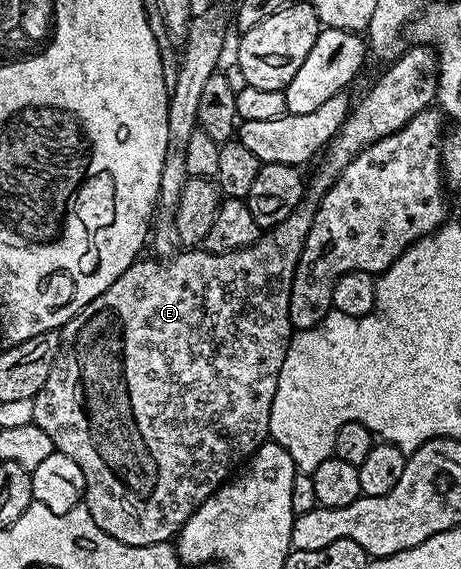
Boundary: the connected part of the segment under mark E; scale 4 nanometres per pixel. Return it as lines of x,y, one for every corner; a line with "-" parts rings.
422,46
426,48
410,48
402,57
399,58
395,64
390,64
382,72
382,77
371,86
370,90
363,96
362,101
355,103
351,109
347,120
342,124
341,130
338,131
337,136
330,141
328,147
325,149
324,155
321,157
322,165
318,168
318,173
314,176
314,181
311,179
308,184
308,191
301,204
298,205
297,210
292,214
288,214
288,218
284,218
284,222
280,222
269,230
263,231
259,235
255,244
250,244
247,248
241,248
235,252
207,252
205,250
182,250
169,258
153,258
154,260
145,260
139,258
134,261
132,266
128,266
128,270
124,270
124,274
120,274
120,278
116,278
116,282
112,282
112,286
108,286
108,290
104,290
104,294
100,294
96,298
92,298
92,302
88,302
88,306
84,306
84,310
77,312
62,329
60,329
60,343
58,346
58,357
56,362
52,362
52,374
48,374
48,382
44,382
44,386
34,396
34,418
33,423
40,426
40,430
44,430
44,434
48,434
48,438
52,438
55,449
57,451
68,454
68,458
72,458
72,462
76,462
76,466
80,466
80,471
84,474
84,482
86,483
86,495
84,497
84,507
88,510
90,515
90,523
95,524
99,532
108,534
112,538
116,538
120,542
124,542
128,546
152,546
153,544
165,544
173,541
178,535
178,531
184,526
184,522
188,522
188,518
195,512
199,506
207,500
217,488
222,487
231,479
234,467
245,465
250,457
254,455
254,451
260,445
267,443
270,434
270,415
272,414
272,398
276,398
276,386
280,378
280,370
284,366
284,358
286,351
290,348
290,337
292,335
292,325
290,322
290,291
292,290
292,278
296,266
300,262
300,254
304,250
304,242
308,238
308,230
314,221
314,215
318,209
318,201
330,189
335,180
337,180
340,173
346,169
348,162
352,162
352,158
356,158
356,154
360,154
365,150
369,144
376,143
380,138
391,136
396,130
400,130
408,122
412,122
412,118
416,118
416,114
420,114
424,109
431,107
438,98
438,57
430,46

